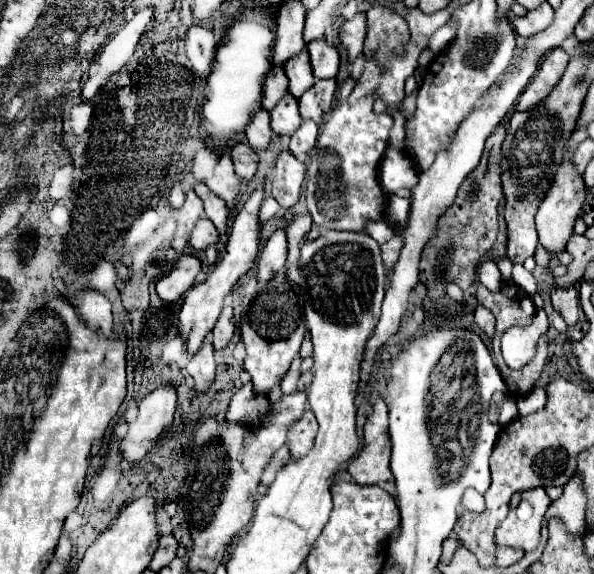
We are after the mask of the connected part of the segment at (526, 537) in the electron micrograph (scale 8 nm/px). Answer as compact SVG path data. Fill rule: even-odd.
M543 488L531 492L517 492L511 498L509 514L495 530L495 542L499 546L513 546L531 552L541 538L543 516L551 506L551 498Z

